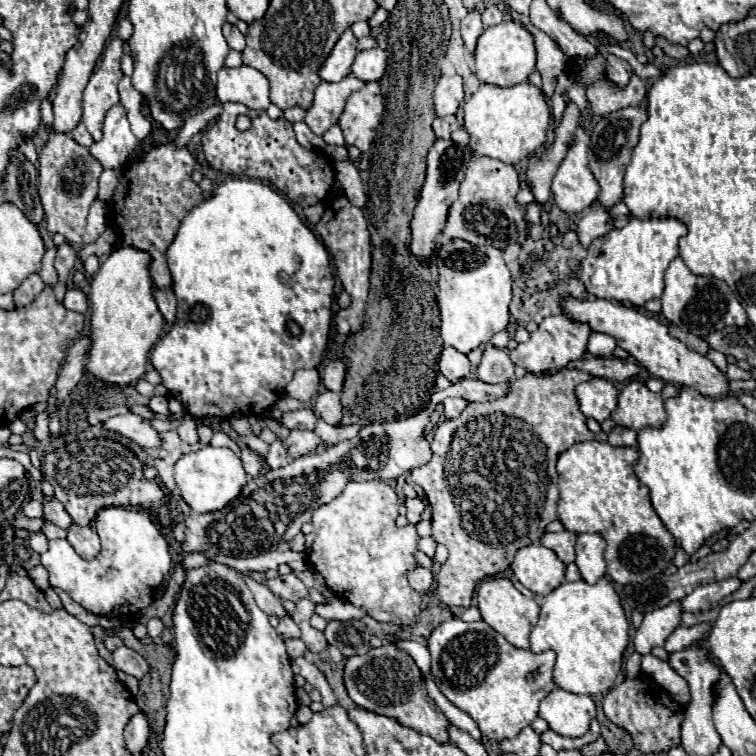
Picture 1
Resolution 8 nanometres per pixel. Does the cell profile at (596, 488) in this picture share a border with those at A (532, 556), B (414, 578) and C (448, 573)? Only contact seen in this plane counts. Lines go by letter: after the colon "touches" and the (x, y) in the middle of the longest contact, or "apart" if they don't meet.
A: apart
B: apart
C: touches (556, 472)

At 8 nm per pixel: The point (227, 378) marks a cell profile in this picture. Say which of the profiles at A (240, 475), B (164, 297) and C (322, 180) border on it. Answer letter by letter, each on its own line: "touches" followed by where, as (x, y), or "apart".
A: apart
B: touches (176, 304)
C: touches (264, 182)

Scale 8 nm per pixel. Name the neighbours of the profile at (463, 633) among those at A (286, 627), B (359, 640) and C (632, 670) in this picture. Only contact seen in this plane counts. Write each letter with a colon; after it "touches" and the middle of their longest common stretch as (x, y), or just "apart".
A: apart
B: apart
C: apart

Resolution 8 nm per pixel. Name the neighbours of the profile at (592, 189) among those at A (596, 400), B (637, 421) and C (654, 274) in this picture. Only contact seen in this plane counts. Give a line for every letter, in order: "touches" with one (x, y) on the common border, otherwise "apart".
A: apart
B: apart
C: apart

